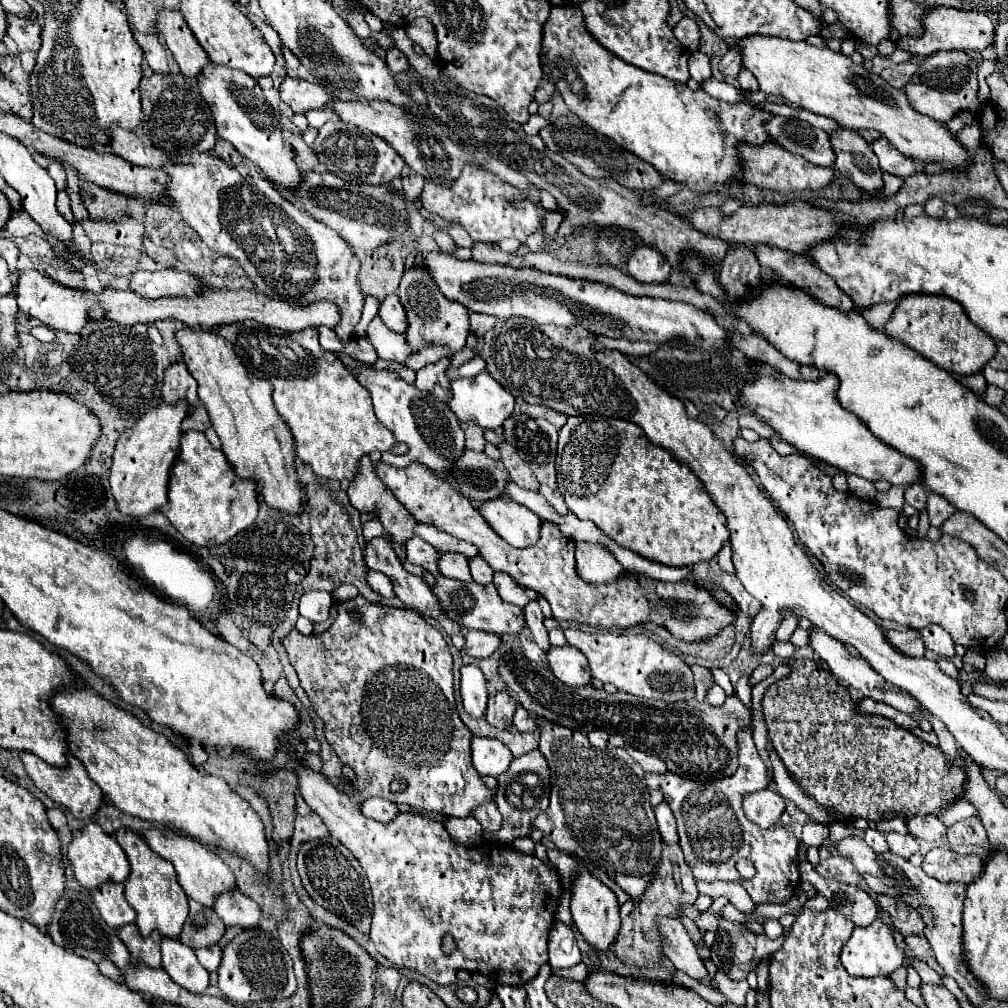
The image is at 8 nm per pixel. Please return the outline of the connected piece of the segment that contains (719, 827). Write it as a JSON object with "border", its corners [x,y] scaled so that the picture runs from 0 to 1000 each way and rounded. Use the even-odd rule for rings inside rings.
{"border":[[[746,720],[732,728],[734,738],[734,760],[730,768],[708,774],[708,776],[688,776],[675,772],[667,766],[661,768],[641,768],[641,778],[645,782],[653,782],[659,788],[659,794],[665,798],[671,813],[673,813],[673,829],[679,851],[687,861],[690,871],[700,875],[708,873],[734,873],[732,863],[728,861],[732,851],[744,851],[750,861],[750,871],[738,875],[740,885],[750,897],[778,897],[792,883],[794,863],[790,855],[792,833],[788,825],[780,819],[766,819],[758,823],[746,817],[738,804],[736,792],[742,786],[756,784],[764,778],[760,758],[752,750],[752,744],[746,734]]]}

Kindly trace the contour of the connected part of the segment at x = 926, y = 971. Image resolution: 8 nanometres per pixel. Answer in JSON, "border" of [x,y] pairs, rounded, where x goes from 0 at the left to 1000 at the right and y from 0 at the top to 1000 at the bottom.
{"border":[[[907,952],[907,954],[905,954],[905,958],[911,962],[911,966],[913,966],[915,974],[919,974],[919,976],[929,976],[929,978],[933,978],[933,976],[935,976],[933,966],[929,966],[929,964],[927,964],[923,958],[919,958],[917,954]]]}

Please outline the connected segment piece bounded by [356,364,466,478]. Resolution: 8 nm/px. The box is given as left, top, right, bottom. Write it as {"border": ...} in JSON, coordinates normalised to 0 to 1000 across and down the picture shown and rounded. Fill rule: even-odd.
{"border":[[[359,363],[353,371],[355,379],[367,389],[371,399],[371,409],[375,417],[391,429],[391,433],[405,440],[405,450],[393,452],[393,450],[379,450],[381,460],[389,460],[393,464],[407,462],[409,458],[421,460],[427,464],[435,474],[444,474],[448,470],[450,458],[460,448],[460,427],[456,425],[456,417],[450,413],[450,409],[444,405],[442,399],[435,397],[431,391],[417,389],[411,381],[405,381],[397,375],[391,367],[371,367],[369,363]]]}

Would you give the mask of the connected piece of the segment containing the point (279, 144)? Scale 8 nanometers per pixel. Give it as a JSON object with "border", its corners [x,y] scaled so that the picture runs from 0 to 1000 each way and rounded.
{"border":[[[206,63],[202,71],[196,75],[196,85],[212,113],[216,135],[226,139],[240,155],[244,155],[252,165],[256,165],[262,171],[262,175],[272,185],[276,185],[278,192],[282,192],[284,196],[290,194],[298,187],[302,173],[292,161],[292,147],[288,143],[282,143],[278,121],[270,105],[262,99],[256,81],[240,69]]]}

